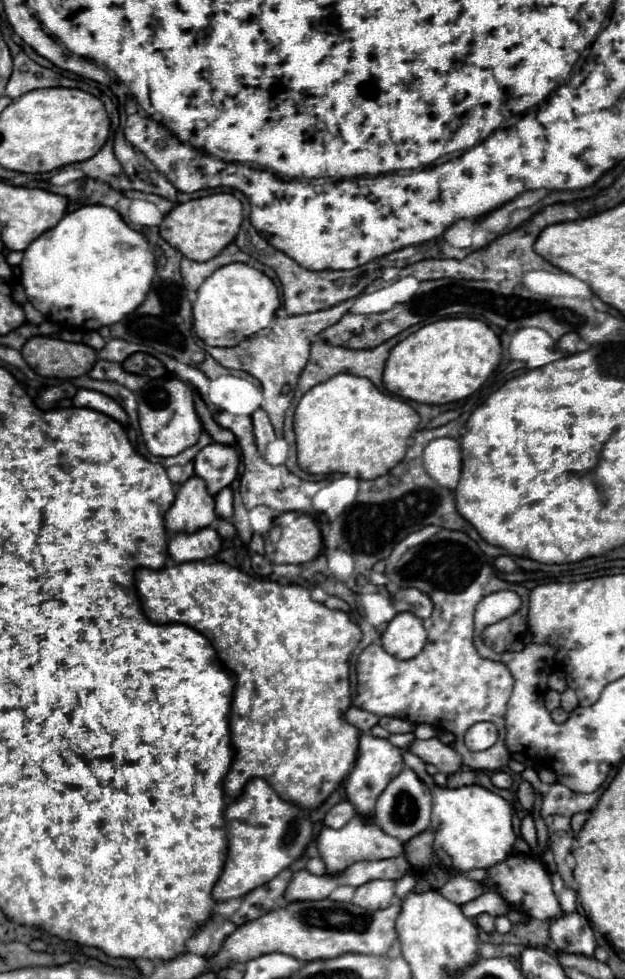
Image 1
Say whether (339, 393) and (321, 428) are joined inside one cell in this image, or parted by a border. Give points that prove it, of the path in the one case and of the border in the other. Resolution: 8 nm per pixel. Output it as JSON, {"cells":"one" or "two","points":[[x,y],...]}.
{"cells":"one","points":[[331,411]]}

